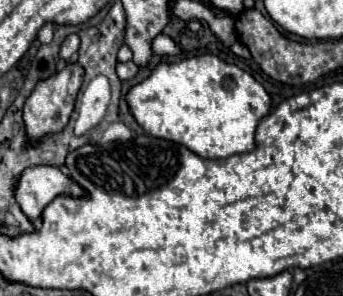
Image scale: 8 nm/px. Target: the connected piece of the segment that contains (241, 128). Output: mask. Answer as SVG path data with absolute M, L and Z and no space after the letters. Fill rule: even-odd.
M197 55L189 59L181 59L177 63L161 61L153 67L147 79L137 83L127 91L127 103L135 121L153 137L163 137L167 141L179 141L199 157L207 159L223 159L231 157L231 153L245 153L255 149L255 125L271 109L271 99L261 83L257 83L249 73L239 69L233 63L225 63L217 55ZM231 79L229 89L223 87L223 81Z

